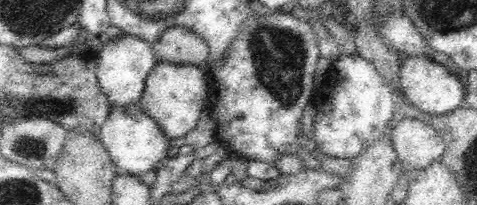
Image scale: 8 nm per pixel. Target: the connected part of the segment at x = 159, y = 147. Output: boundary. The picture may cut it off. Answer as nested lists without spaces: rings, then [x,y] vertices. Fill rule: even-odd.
[[[138,103],[127,104],[127,106],[113,105],[112,111],[109,112],[107,120],[97,135],[107,149],[117,171],[122,174],[143,176],[145,172],[155,170],[155,166],[159,165],[165,153],[173,152],[169,145],[170,140],[156,122],[144,114]],[[133,106],[137,106],[137,110]],[[127,108],[131,108],[131,110],[127,110]]]

